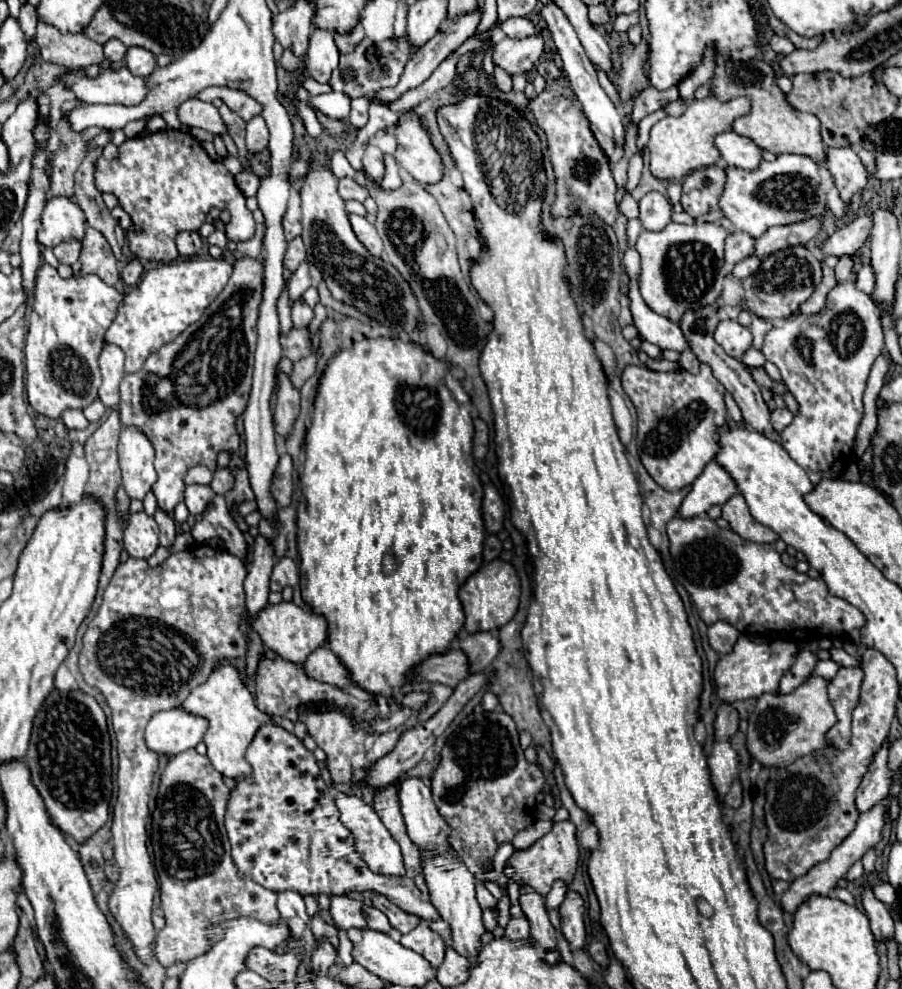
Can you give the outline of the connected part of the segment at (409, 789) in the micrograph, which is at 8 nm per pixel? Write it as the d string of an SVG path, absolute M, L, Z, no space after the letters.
M406 776L404 780L398 780L398 800L410 840L416 846L422 848L430 842L440 844L442 850L450 846L446 840L448 826L440 818L432 802L428 780L414 778L414 776Z

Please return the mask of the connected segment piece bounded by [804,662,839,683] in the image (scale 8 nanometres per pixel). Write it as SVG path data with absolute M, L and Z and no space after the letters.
M818 662L813 673L805 679L804 683L807 682L812 676L821 676L827 680L832 680L832 678L834 678L834 676L837 674L838 669L839 666L836 664L836 662L822 662L821 668L820 662Z

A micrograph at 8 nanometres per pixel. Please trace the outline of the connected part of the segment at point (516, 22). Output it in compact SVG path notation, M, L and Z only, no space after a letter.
M516 16L516 18L510 18L510 20L506 20L502 24L502 32L506 36L510 36L510 38L524 38L524 36L534 34L536 28L534 28L532 20L524 20L524 18Z

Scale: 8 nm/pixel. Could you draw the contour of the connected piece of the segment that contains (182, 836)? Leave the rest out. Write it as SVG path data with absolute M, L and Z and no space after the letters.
M186 750L170 758L162 772L156 810L152 814L152 848L166 918L166 926L156 936L154 954L164 968L204 954L208 948L206 926L218 922L220 916L248 916L264 924L280 922L276 894L246 880L232 860L224 828L228 802L230 788L224 784L224 776L214 770L208 756Z

